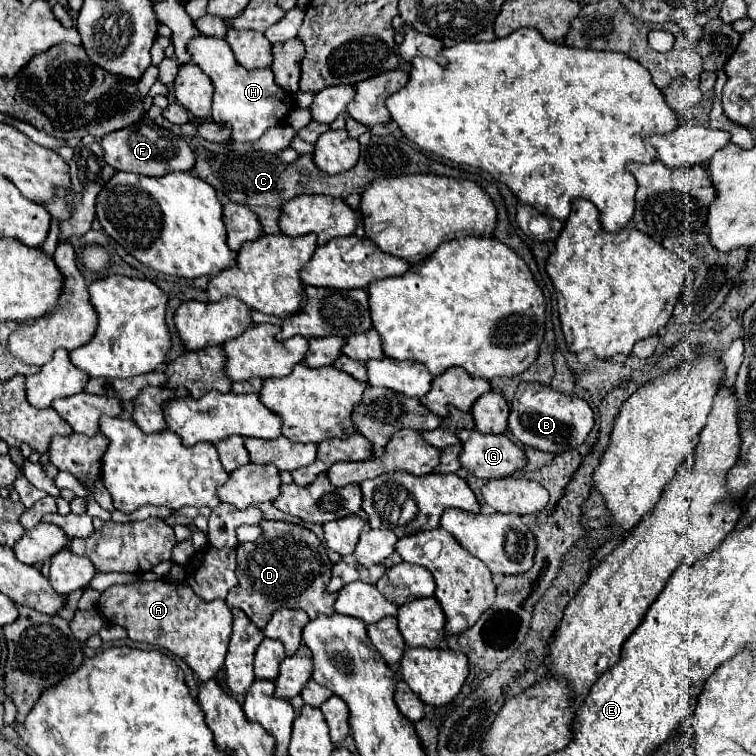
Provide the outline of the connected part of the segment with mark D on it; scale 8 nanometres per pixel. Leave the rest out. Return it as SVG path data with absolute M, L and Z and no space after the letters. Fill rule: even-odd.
M261 521L261 537L255 543L241 543L237 547L237 587L227 595L227 605L239 607L263 629L275 609L303 609L309 619L317 615L333 615L333 603L337 593L327 593L333 563L327 557L327 549L317 535L301 525L285 521Z

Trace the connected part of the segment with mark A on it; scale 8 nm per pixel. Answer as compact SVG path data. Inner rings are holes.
M157 579L157 581L135 581L135 583L125 583L125 585L111 585L101 593L97 609L109 623L123 627L131 641L159 645L159 647L171 651L173 655L177 655L179 659L183 659L191 667L191 671L197 675L199 681L213 679L217 675L217 671L223 667L227 643L231 637L231 623L233 623L231 611L223 599L205 601L205 599L197 597L187 583L173 585L165 579Z

